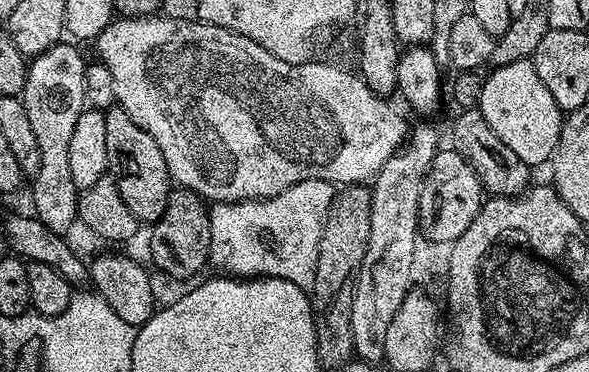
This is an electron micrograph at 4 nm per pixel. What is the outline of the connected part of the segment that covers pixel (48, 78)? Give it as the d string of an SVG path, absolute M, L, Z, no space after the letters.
M62 40L56 46L47 48L47 52L36 55L28 63L29 74L25 78L25 88L19 97L23 108L27 112L27 120L35 131L35 141L39 144L39 172L31 179L33 186L33 210L32 213L51 232L64 235L71 224L77 221L77 196L75 180L71 180L71 151L67 148L71 145L71 136L75 133L75 120L87 109L85 89L83 88L83 76L87 65L84 58L68 41Z

